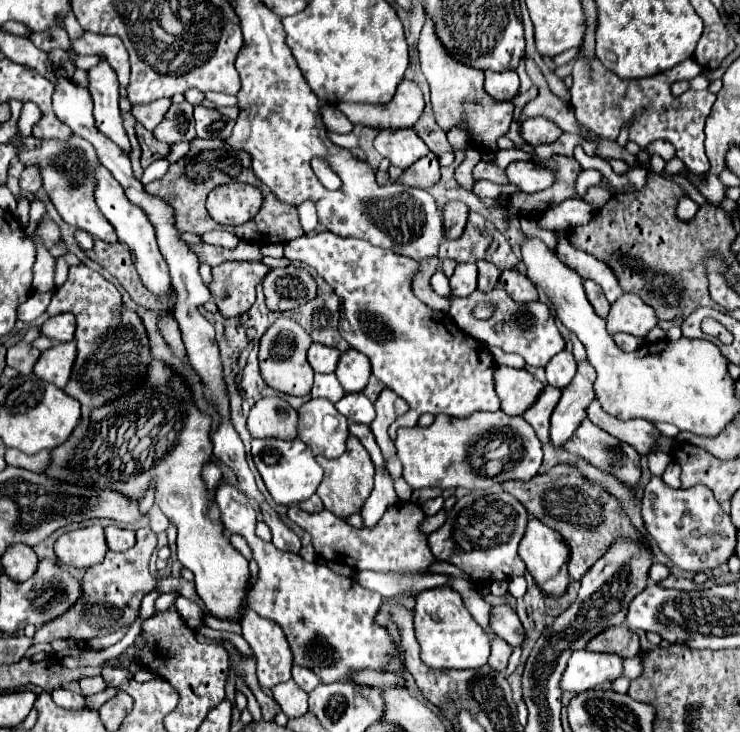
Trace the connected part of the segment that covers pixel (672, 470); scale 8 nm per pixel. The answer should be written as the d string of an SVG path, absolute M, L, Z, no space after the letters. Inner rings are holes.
M670 464L662 476L662 480L672 486L672 488L680 488L680 466L678 464Z

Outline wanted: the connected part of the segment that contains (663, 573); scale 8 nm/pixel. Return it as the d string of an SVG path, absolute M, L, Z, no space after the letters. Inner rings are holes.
M654 562L654 564L652 564L652 568L650 568L650 580L652 580L654 584L666 580L668 576L670 576L670 568L668 568L666 564L660 564L660 562Z

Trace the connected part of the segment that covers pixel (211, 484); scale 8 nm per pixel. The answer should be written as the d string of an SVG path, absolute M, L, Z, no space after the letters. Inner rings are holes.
M210 462L204 466L204 482L208 484L208 488L216 488L222 480L222 474L220 474L220 468L216 466L216 462Z

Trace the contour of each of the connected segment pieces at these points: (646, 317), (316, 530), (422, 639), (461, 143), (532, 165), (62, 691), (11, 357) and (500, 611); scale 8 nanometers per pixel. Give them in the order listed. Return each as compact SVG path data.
M622 294L610 308L606 316L608 334L628 332L632 336L646 336L656 324L654 310L644 304L636 294Z
M400 502L386 508L382 520L376 528L352 528L346 522L334 518L332 512L322 510L308 514L298 506L288 508L288 518L302 526L312 536L314 550L320 558L328 562L348 564L354 570L378 570L378 572L402 572L402 574L426 574L434 556L428 548L426 536L418 532L418 524L424 520L424 512L418 504Z
M448 586L430 588L416 596L414 636L420 644L420 660L428 668L438 668L438 670L480 668L488 662L490 656L488 634L464 608L460 594Z
M464 122L460 126L454 126L450 132L448 132L448 142L452 144L454 152L458 150L466 150L468 148L468 130L464 130Z
M520 160L512 162L506 168L506 174L508 174L510 182L520 186L522 192L526 192L526 194L540 192L540 190L552 186L552 182L554 182L554 172L544 166L538 166L536 162L520 162Z
M58 688L52 692L52 700L56 702L56 706L60 708L84 708L86 706L86 700L82 694L76 694L76 692L70 692L66 688Z
M30 328L24 338L20 342L16 342L12 348L8 348L8 356L6 356L6 364L16 368L20 374L30 374L34 364L40 358L40 350L32 346L32 342L40 336L38 328Z
M506 604L492 606L492 610L490 610L490 630L496 636L504 638L512 648L520 646L524 642L524 628L518 620L518 614Z

